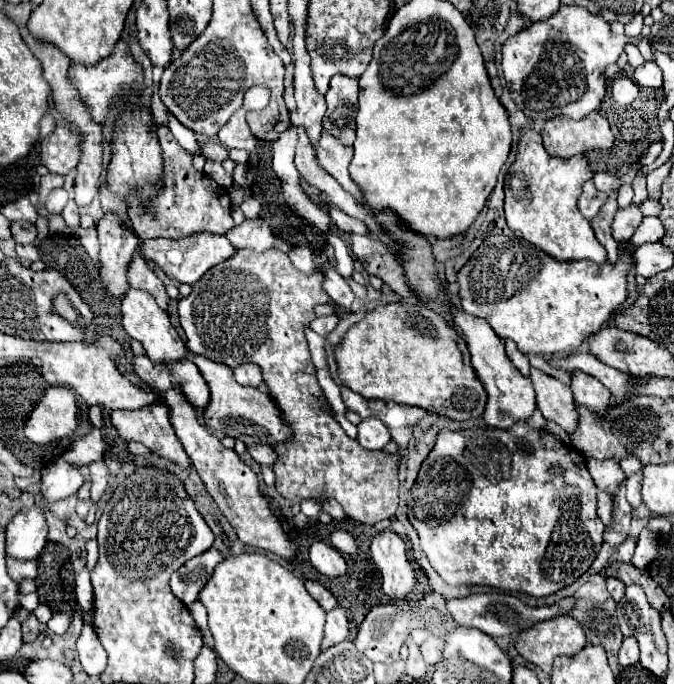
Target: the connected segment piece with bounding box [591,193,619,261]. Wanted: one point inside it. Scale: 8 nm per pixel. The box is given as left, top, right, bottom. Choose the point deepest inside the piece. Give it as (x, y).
(601, 224)

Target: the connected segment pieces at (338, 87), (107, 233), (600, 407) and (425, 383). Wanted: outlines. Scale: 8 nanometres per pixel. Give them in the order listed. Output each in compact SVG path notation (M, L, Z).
M335 75L325 95L327 113L323 117L323 129L331 131L345 145L351 145L355 141L357 95L359 95L357 77L345 77L345 75Z
M107 213L99 225L99 273L105 291L111 299L119 299L127 289L127 269L133 259L137 237L127 229L121 219Z
M585 373L573 375L571 391L573 391L573 399L579 405L585 405L589 411L597 413L599 417L605 417L607 409L613 405L611 393L607 393L607 389L599 385L599 381L595 381L593 377L587 377Z
M419 301L389 303L367 313L357 325L349 329L341 345L335 347L335 357L339 363L339 377L343 379L343 383L355 393L363 395L365 399L415 405L453 421L467 421L483 415L487 391L479 381L475 369L471 367L465 345L461 343L459 349L459 333L453 327L449 327L441 315L437 315L433 309Z

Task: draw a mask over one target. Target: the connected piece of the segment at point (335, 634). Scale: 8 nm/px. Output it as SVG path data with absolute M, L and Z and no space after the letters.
M341 607L333 609L331 613L327 613L327 625L325 625L325 637L323 637L323 643L321 643L321 649L327 649L327 647L333 647L341 641L345 641L349 635L349 621L347 621L347 615Z

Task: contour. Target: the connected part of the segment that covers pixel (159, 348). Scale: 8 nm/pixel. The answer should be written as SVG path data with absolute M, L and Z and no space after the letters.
M129 289L121 303L123 303L123 327L125 327L127 335L141 341L141 345L145 347L145 353L151 361L169 363L169 361L179 361L179 359L191 359L193 357L191 351L181 341L181 337L177 335L175 327L169 323L169 315L163 309L159 309L155 299L147 291Z

